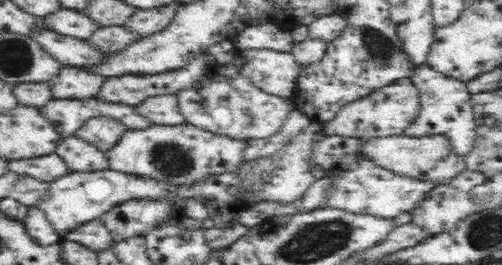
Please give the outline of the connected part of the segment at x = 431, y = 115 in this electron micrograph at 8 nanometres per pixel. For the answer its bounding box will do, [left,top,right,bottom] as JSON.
[405,66,477,157]

